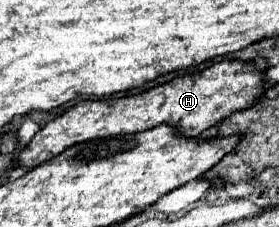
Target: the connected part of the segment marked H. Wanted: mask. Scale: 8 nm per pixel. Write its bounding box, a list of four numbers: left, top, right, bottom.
[17,60,263,170]

